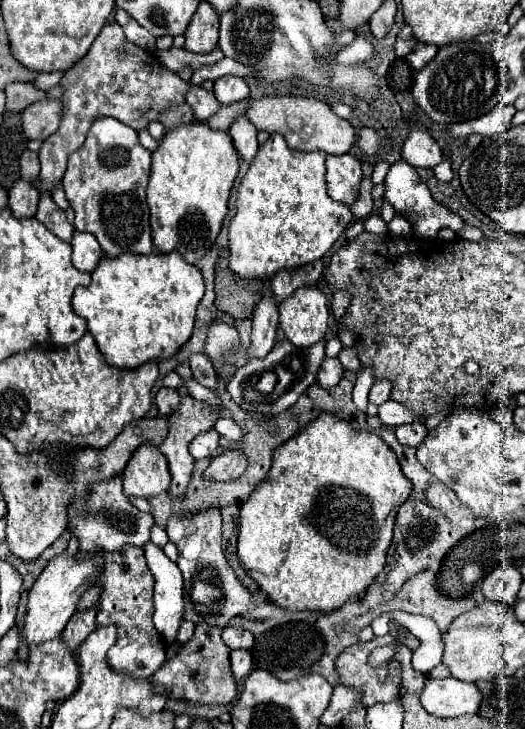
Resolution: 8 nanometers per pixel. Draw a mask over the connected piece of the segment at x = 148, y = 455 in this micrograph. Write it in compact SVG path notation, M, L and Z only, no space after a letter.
M142 445L128 461L124 473L124 495L126 497L154 497L170 489L168 461L160 455L158 447Z

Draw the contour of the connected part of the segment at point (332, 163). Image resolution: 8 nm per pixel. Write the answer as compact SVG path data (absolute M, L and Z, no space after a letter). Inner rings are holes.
M344 153L342 157L326 155L328 195L334 201L344 201L344 203L356 201L360 181L362 181L362 169L360 169L360 159L356 155L350 153Z

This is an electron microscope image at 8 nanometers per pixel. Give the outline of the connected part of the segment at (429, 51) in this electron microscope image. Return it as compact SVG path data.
M416 43L416 45L412 47L412 51L406 55L406 59L410 61L410 65L412 65L414 69L422 69L424 65L428 65L428 63L434 59L436 53L438 53L438 49L436 49L434 45Z

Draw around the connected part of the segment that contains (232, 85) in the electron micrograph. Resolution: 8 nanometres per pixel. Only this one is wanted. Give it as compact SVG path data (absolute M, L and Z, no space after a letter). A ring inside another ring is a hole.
M224 75L214 81L214 95L222 105L232 105L248 97L248 85L244 77Z

